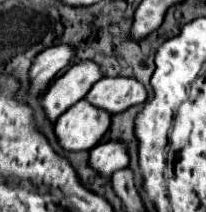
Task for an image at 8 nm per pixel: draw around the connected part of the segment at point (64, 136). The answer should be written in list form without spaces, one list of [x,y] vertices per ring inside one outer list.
[[[85,99],[69,107],[55,123],[55,133],[65,151],[93,149],[111,125],[111,113]]]

